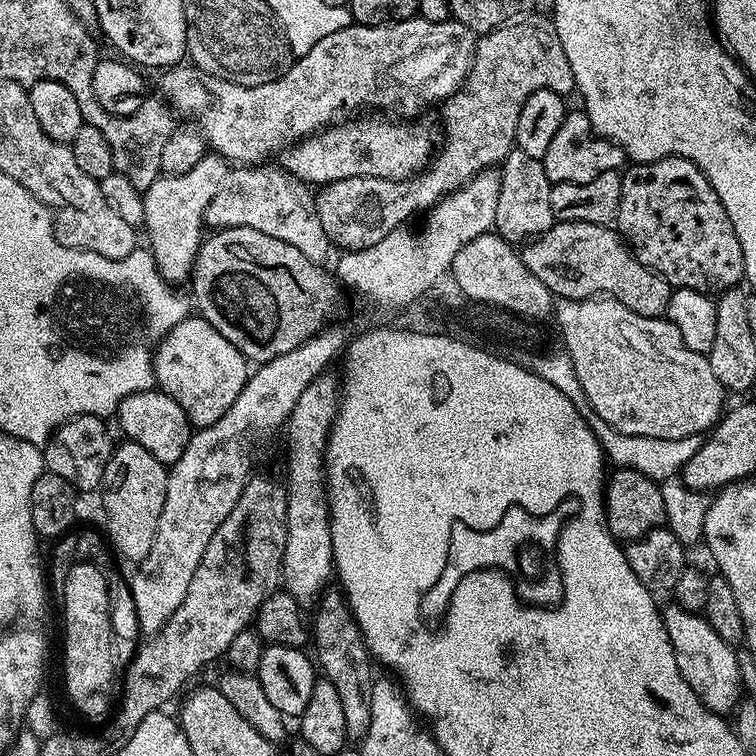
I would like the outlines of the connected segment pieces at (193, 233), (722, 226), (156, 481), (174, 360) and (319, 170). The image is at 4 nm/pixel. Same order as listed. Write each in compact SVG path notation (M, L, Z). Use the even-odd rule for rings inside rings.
M206 154L198 166L193 166L191 170L186 170L186 174L177 176L166 176L161 174L149 188L143 189L144 197L144 223L143 231L148 231L147 247L150 249L152 256L156 259L156 265L159 266L161 273L173 285L180 286L180 283L187 281L192 274L192 264L196 261L196 255L202 243L200 231L205 231L206 225L204 215L206 206L222 190L222 186L228 183L228 173L230 171L229 161L225 160L219 154Z
M667 156L649 164L633 163L631 166L623 169L620 181L622 182L622 198L620 199L618 214L616 215L614 224L624 243L631 248L634 255L638 258L638 262L645 264L651 272L657 272L663 280L667 280L672 285L673 289L689 288L690 290L698 290L699 292L719 294L727 292L729 288L737 287L744 280L744 251L738 242L738 234L734 234L734 226L730 222L730 218L726 214L726 210L722 206L718 194L714 194L710 182L700 172L700 167L697 164L681 156Z
M131 442L117 443L104 471L98 495L104 503L104 516L108 519L106 539L117 557L139 562L146 558L154 546L163 503L166 500L169 469L150 450Z
M192 314L160 341L155 353L156 384L188 415L188 423L197 429L218 422L238 398L250 375L249 361L210 322Z
M392 120L348 123L329 126L292 145L282 156L284 171L308 186L323 186L346 178L408 180L424 171L434 155L432 132L424 124L395 124Z

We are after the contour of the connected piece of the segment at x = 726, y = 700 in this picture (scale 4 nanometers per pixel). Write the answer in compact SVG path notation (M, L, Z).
M675 602L669 603L669 608L665 607L662 613L670 645L673 646L674 659L678 662L679 673L710 711L721 714L731 713L742 699L737 649L722 638L718 638L708 619L701 613L686 610Z

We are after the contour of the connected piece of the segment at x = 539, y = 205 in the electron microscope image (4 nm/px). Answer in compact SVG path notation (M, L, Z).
M514 148L500 168L501 188L496 209L495 229L511 244L522 244L540 236L555 223L550 207L549 179L543 161L530 157L525 151Z

